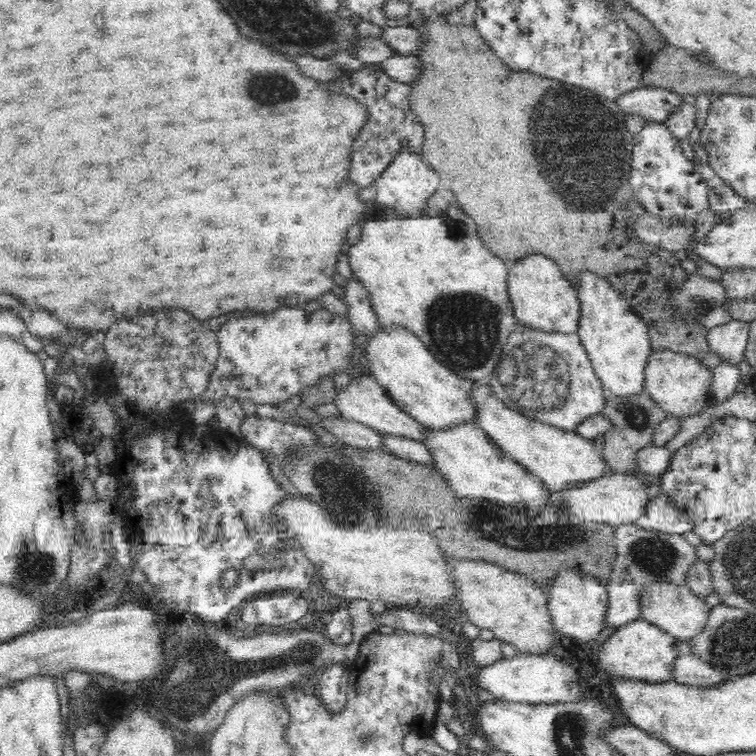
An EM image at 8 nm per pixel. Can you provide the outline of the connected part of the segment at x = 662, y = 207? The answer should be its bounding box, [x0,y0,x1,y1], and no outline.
[632,121,708,222]

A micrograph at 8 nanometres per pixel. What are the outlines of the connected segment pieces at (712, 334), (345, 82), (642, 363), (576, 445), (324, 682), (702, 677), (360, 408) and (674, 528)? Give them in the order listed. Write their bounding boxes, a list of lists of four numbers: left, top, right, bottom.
[[708,319,750,364],[325,64,426,188],[576,272,654,398],[473,381,611,493],[313,663,351,712],[674,652,733,687],[334,373,429,443],[636,493,694,534]]

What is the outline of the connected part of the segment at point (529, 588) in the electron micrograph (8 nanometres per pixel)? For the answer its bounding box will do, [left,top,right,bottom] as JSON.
[449,558,559,655]

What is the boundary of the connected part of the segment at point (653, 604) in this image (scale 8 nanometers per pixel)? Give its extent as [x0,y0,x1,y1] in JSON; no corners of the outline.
[641,581,713,646]

